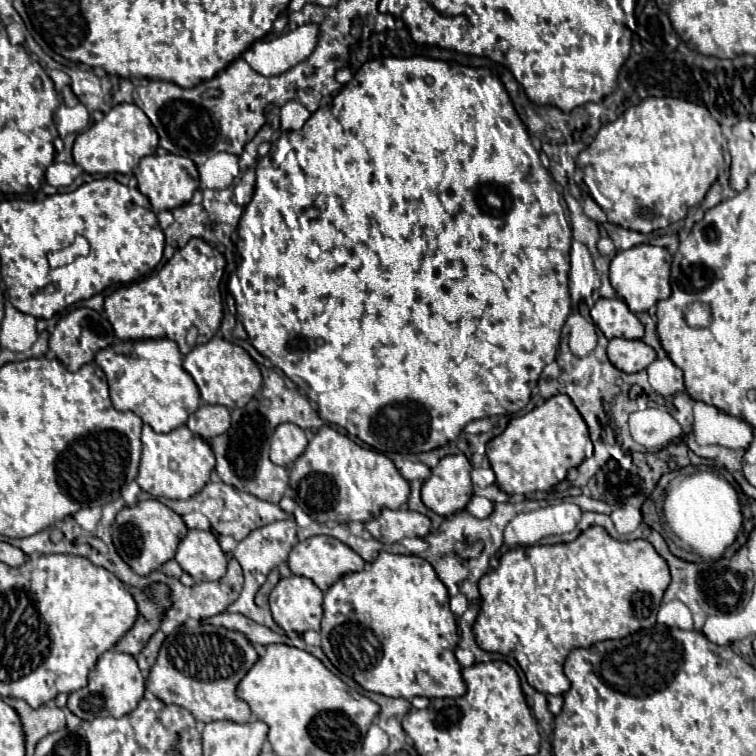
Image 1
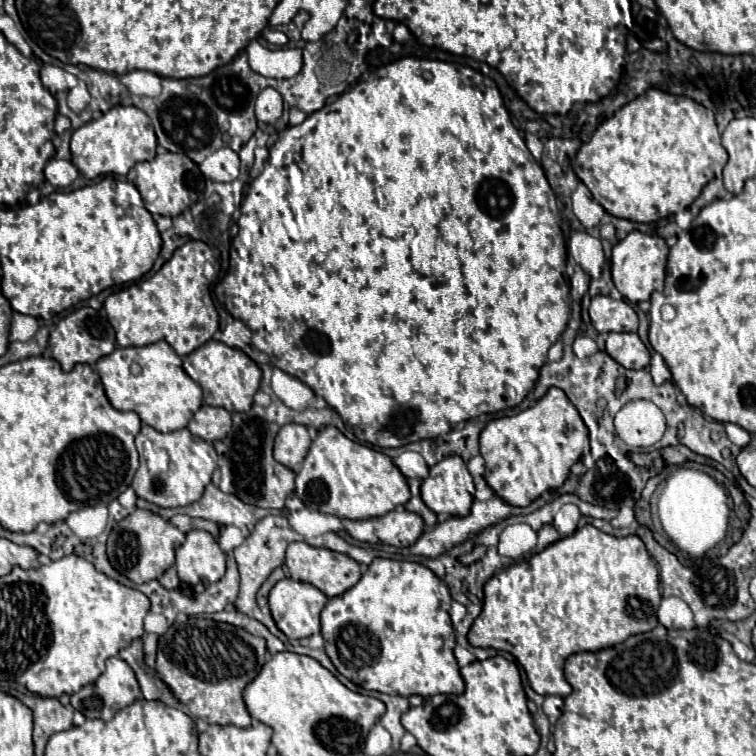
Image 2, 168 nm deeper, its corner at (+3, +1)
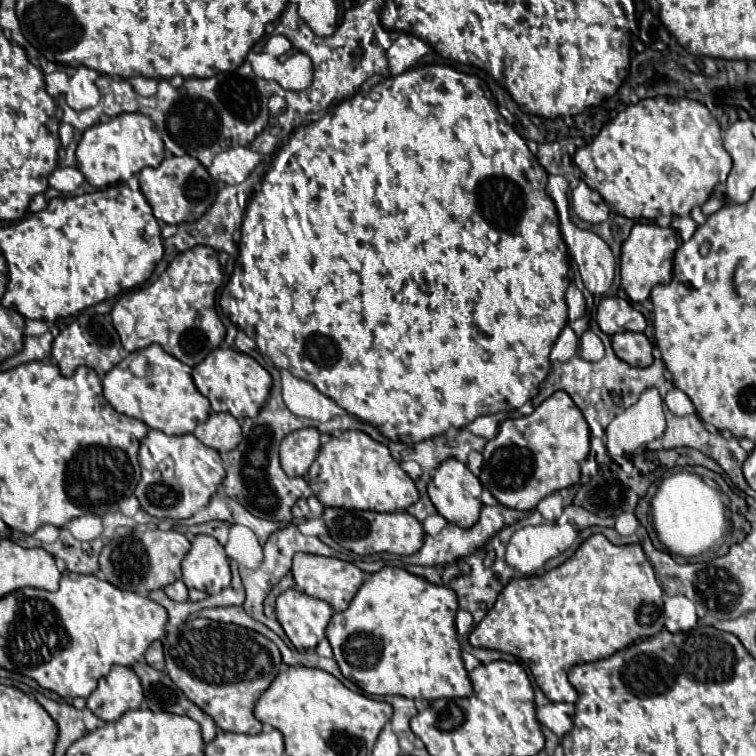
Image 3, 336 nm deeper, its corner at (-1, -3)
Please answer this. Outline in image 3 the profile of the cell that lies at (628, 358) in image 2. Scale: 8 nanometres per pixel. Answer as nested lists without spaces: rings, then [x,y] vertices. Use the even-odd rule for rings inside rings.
[[[616,333],[612,337],[614,353],[634,367],[646,367],[652,363],[652,343],[646,339],[644,333]]]

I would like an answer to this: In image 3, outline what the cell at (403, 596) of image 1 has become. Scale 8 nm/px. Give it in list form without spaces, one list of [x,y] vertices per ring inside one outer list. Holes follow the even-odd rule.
[[[382,567],[354,595],[350,607],[334,613],[326,629],[342,675],[370,695],[402,695],[410,699],[470,697],[472,683],[464,669],[454,617],[456,593],[432,585],[400,567]]]

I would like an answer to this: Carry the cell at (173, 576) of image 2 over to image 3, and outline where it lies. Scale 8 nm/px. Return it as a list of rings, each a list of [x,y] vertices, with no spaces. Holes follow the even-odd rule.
[[[182,579],[174,581],[174,583],[168,585],[164,591],[166,591],[166,595],[168,595],[172,601],[186,601],[186,599],[188,599],[188,589],[186,589],[186,585],[184,585]]]

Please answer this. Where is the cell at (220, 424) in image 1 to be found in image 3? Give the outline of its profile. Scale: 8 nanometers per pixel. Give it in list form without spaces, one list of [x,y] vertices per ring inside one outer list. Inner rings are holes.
[[[210,413],[208,421],[196,427],[194,437],[216,451],[232,451],[242,441],[242,429],[230,413]]]

